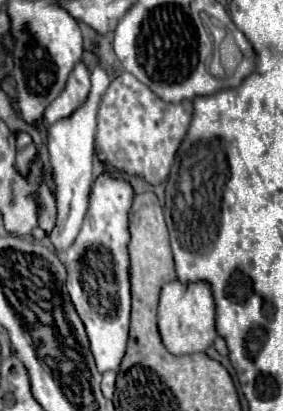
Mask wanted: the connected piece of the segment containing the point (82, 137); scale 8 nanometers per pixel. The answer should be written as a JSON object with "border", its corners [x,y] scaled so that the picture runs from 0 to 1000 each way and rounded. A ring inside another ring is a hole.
{"border":[[[336,163],[322,173],[322,221],[307,241],[244,280],[208,290],[173,309],[173,333],[166,333],[166,363],[173,363],[173,392],[187,406],[187,440],[194,440],[194,484],[201,484],[201,547],[187,567],[173,572],[180,591],[194,596],[201,611],[237,606],[293,543],[293,528],[314,504],[314,465],[322,465],[322,440],[329,440],[329,338],[336,338],[336,309],[343,309],[343,265],[357,251],[364,226],[385,212],[385,182],[357,168]]]}

